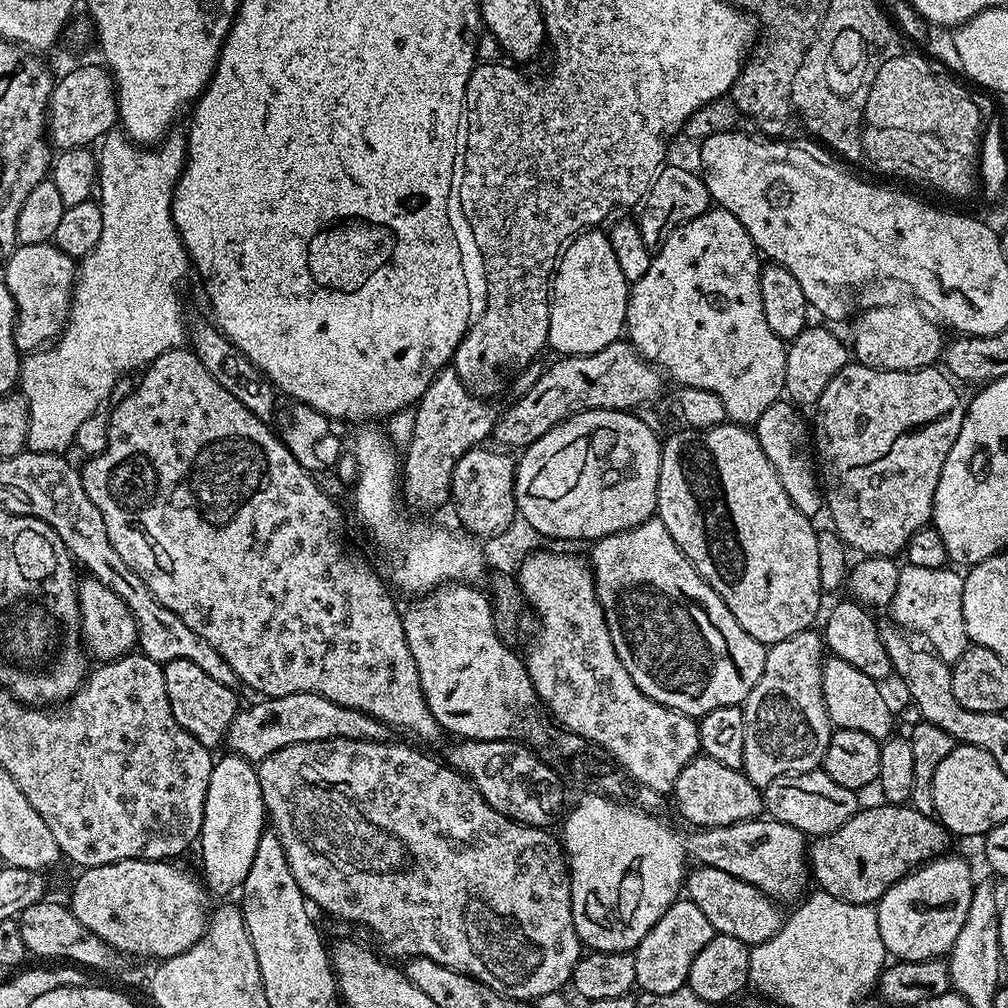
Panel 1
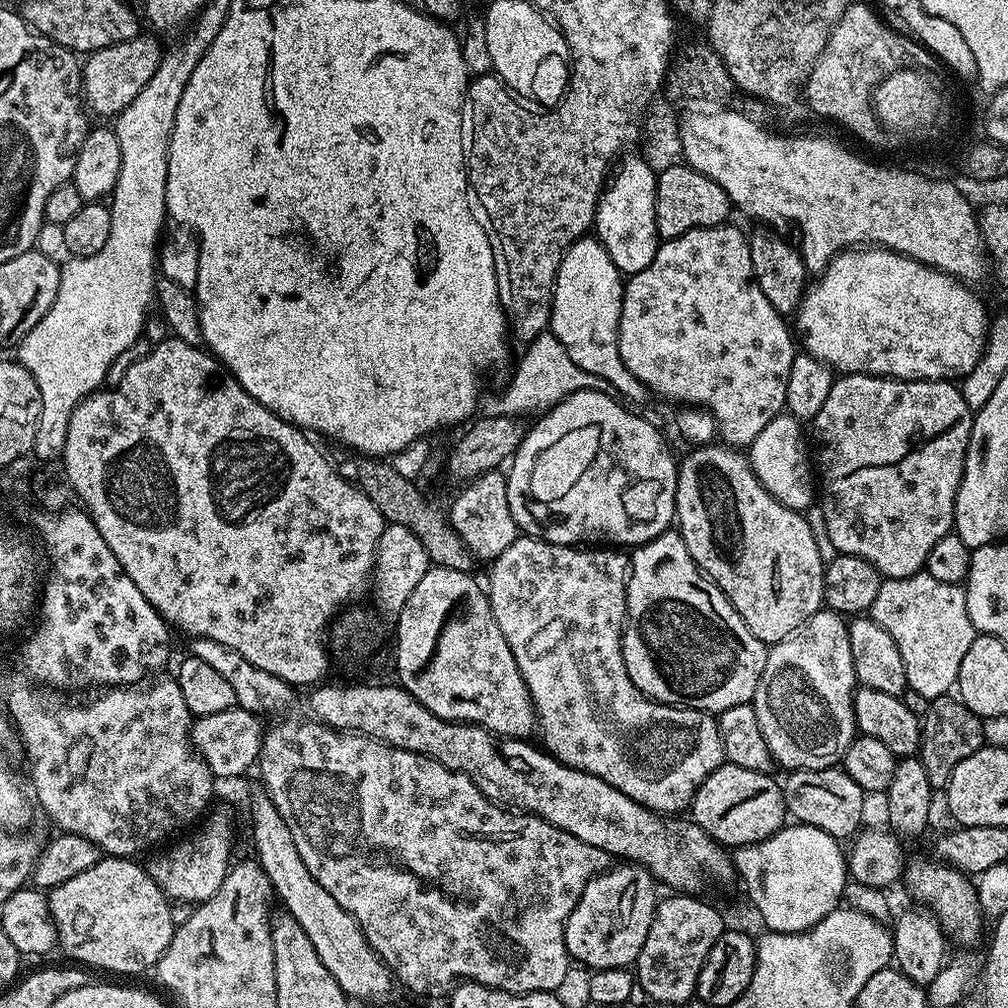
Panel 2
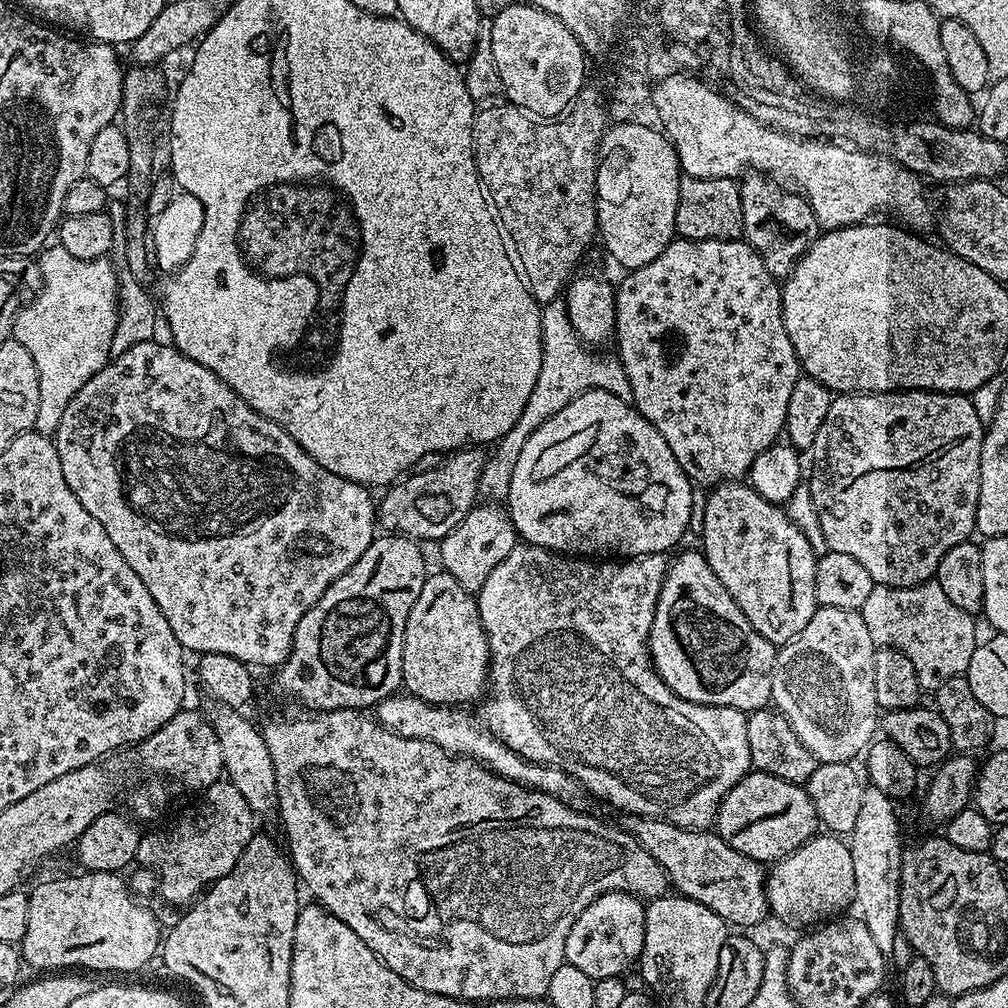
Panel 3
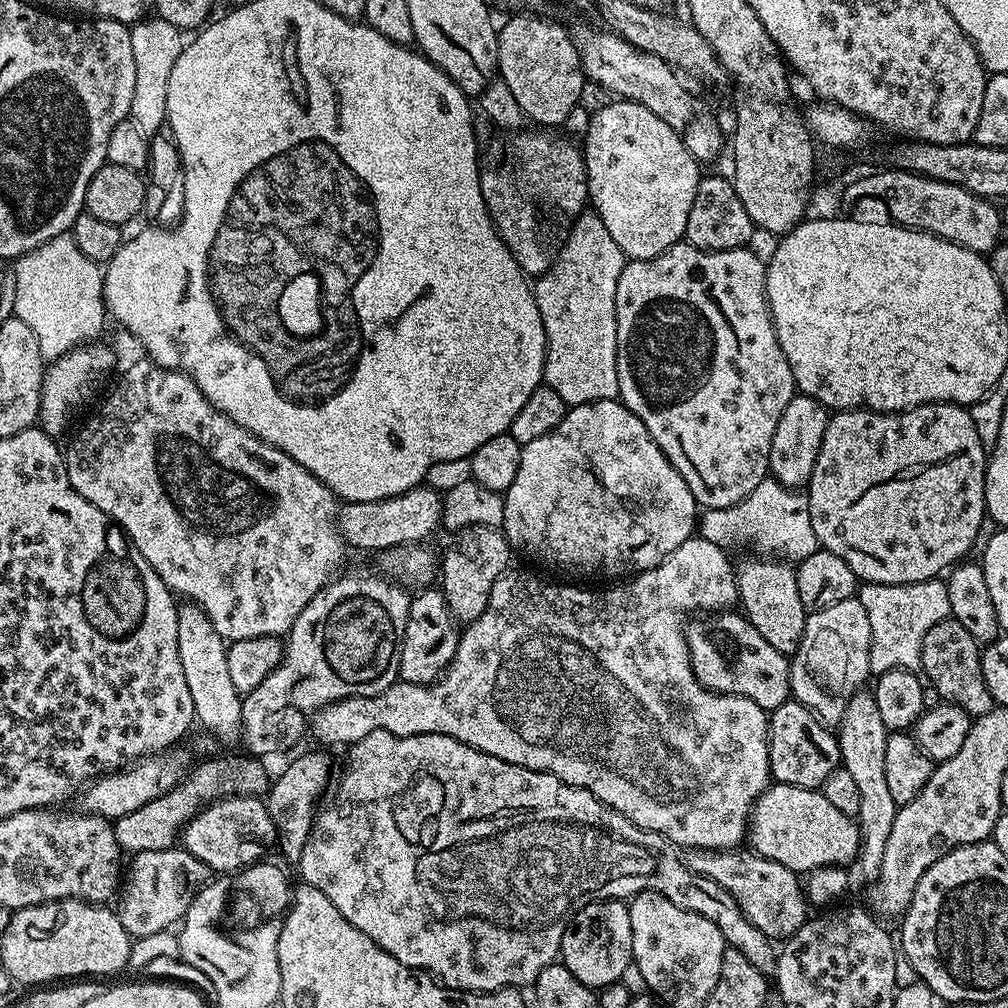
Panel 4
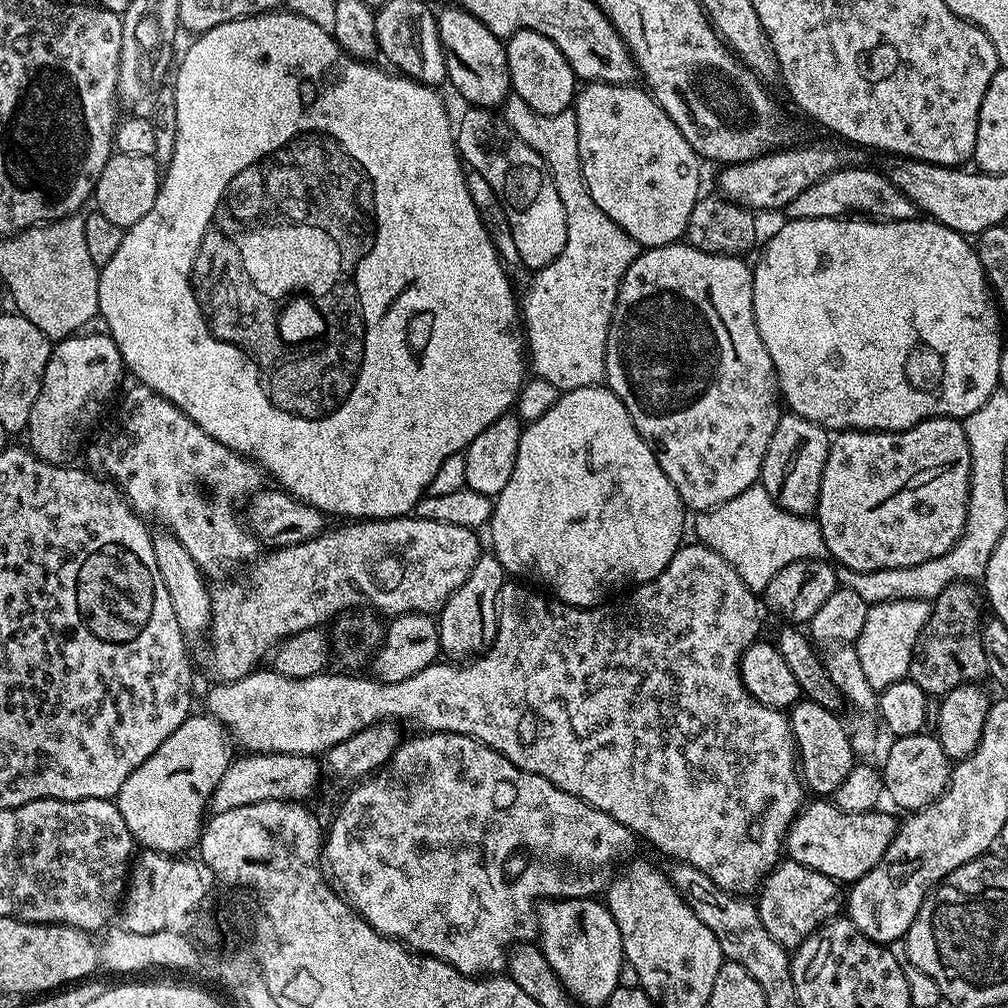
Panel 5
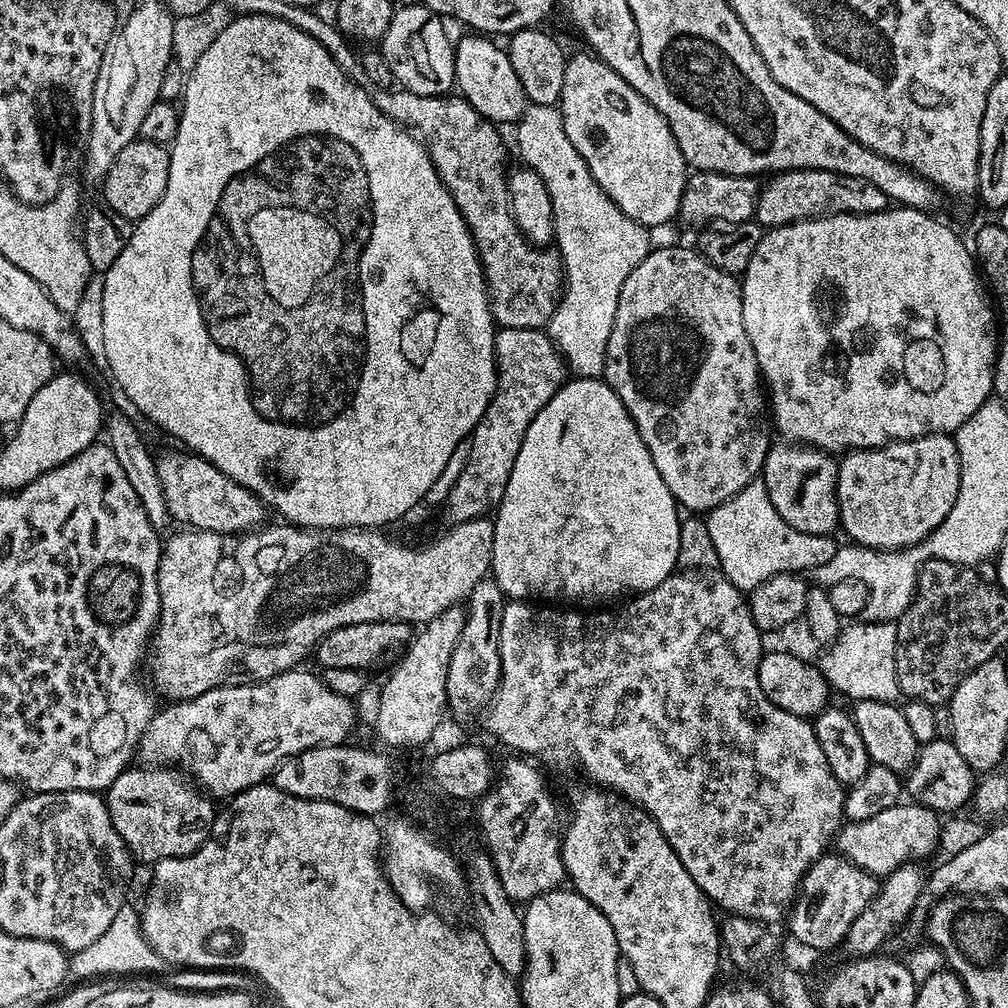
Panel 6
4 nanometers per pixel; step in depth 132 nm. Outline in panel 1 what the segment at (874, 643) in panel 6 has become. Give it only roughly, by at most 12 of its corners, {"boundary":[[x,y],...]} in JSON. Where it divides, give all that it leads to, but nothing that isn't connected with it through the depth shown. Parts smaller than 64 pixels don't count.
{"boundary":[[901,567],[891,619],[946,662],[970,646],[964,576]]}

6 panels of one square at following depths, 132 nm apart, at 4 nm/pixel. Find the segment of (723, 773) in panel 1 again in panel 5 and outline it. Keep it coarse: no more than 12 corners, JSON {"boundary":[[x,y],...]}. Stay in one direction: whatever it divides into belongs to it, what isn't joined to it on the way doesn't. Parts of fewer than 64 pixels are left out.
{"boundary":[[813,799],[787,859],[861,880],[896,836],[885,810],[846,814]]}

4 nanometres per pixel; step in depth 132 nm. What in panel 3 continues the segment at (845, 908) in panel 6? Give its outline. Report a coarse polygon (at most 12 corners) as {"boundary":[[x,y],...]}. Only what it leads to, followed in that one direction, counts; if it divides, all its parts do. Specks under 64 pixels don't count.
{"boundary":[[629,815],[679,895],[740,930],[769,919],[760,861],[712,830]]}

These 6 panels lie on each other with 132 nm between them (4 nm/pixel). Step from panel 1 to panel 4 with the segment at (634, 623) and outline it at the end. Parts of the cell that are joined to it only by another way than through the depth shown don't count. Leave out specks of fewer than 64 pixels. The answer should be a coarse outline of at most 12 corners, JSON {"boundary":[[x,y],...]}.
{"boundary":[[739,611],[687,621],[703,688],[769,714],[791,697],[789,657]]}

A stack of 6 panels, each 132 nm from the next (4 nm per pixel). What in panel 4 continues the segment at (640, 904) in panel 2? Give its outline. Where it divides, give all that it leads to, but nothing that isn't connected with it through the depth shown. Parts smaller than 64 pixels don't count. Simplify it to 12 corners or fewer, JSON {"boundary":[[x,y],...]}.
{"boundary":[[622,900],[587,904],[568,921],[559,959],[587,988],[633,963]]}

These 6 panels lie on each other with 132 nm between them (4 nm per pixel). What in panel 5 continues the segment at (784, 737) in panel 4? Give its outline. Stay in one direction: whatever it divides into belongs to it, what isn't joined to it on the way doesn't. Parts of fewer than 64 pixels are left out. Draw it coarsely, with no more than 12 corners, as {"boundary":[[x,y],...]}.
{"boundary":[[807,698],[790,709],[798,775],[831,797],[858,757],[841,717]]}

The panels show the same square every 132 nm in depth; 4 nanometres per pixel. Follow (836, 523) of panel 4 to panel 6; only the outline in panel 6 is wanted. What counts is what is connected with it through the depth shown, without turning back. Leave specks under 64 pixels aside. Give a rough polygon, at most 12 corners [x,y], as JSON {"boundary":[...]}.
{"boundary":[[934,432],[839,461],[839,527],[912,548],[958,498],[955,439]]}

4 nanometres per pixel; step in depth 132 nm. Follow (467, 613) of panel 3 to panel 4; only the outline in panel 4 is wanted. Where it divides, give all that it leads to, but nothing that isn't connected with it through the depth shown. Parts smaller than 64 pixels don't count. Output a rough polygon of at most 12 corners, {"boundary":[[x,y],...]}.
{"boundary":[[439,587],[408,605],[399,679],[440,679],[460,640]]}

